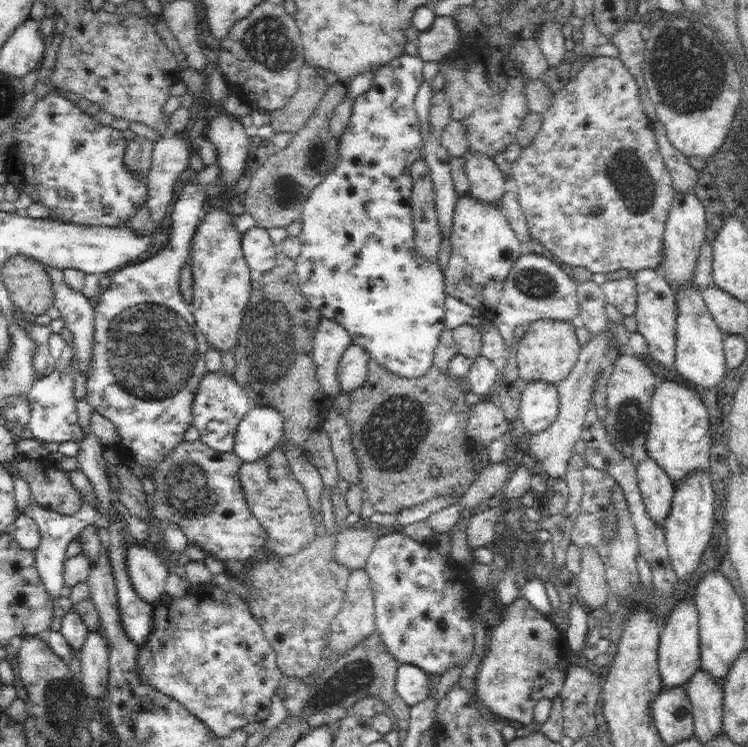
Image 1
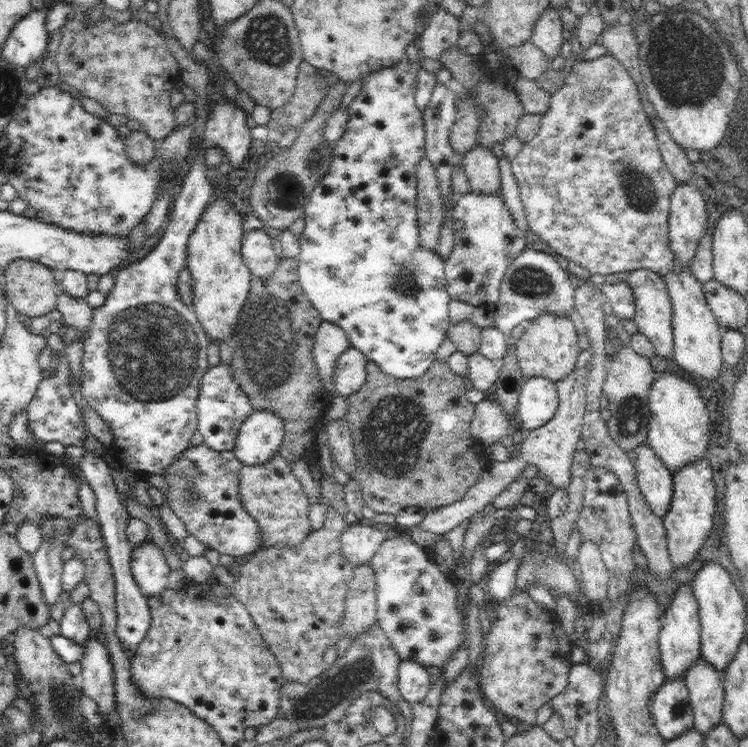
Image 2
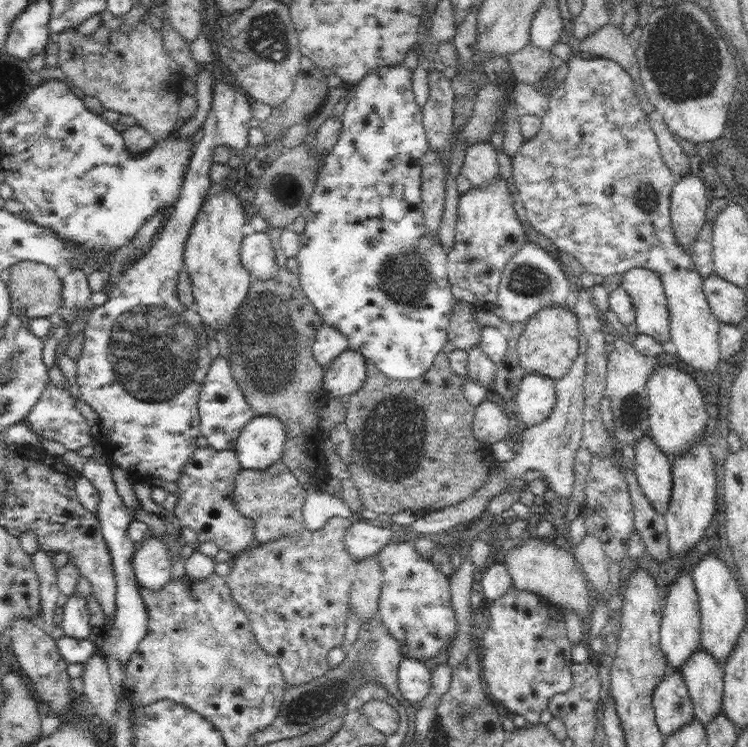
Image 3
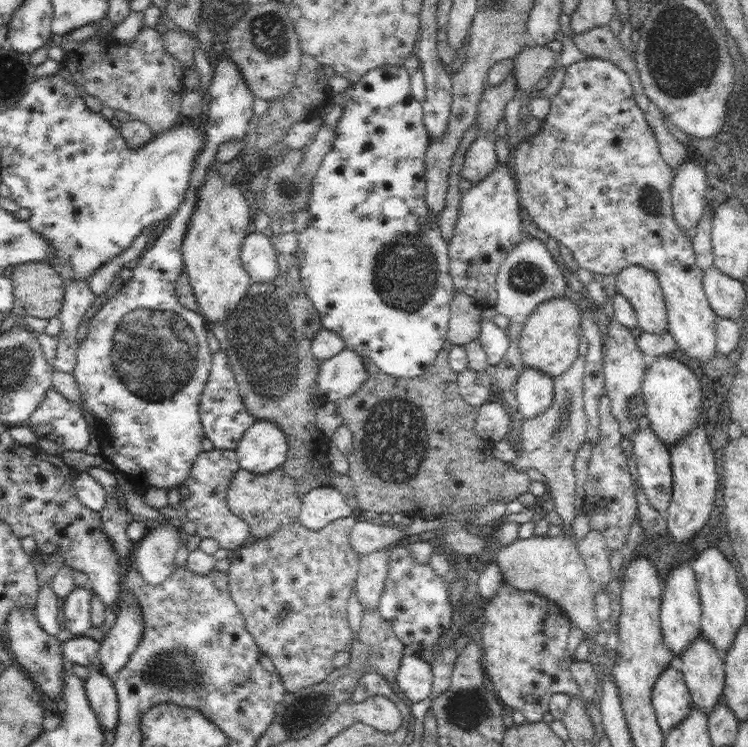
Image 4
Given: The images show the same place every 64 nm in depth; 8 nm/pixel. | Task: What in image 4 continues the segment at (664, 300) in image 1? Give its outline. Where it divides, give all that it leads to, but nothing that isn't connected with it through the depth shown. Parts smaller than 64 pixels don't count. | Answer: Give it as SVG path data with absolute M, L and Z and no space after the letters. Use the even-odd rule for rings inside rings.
M631 264L613 276L617 294L623 294L637 314L639 328L643 332L661 334L667 330L667 308L657 276L639 266Z

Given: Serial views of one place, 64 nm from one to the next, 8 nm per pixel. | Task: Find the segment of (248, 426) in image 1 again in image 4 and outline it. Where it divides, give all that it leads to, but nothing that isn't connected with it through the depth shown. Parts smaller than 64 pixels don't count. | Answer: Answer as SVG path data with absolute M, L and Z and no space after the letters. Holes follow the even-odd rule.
M257 422L249 426L235 448L241 470L265 476L281 468L287 460L287 438L273 422Z

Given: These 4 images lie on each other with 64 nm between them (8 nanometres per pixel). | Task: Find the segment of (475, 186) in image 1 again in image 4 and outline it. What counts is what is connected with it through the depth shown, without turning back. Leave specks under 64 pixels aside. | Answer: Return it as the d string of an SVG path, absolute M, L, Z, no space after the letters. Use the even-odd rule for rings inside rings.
M485 134L469 144L461 162L461 178L467 178L471 182L485 180L485 176L489 176L489 172L499 164L493 138L493 134Z

